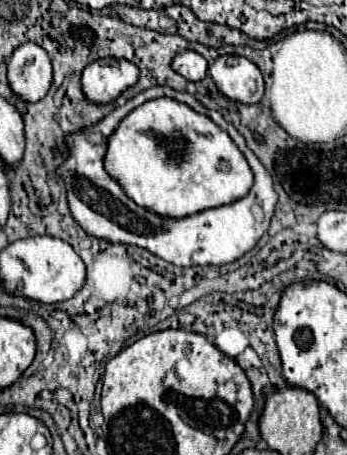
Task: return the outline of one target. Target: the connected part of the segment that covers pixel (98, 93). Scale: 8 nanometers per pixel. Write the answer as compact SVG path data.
M101 58L83 70L81 86L91 102L103 104L115 100L125 88L139 80L139 70L129 60Z

